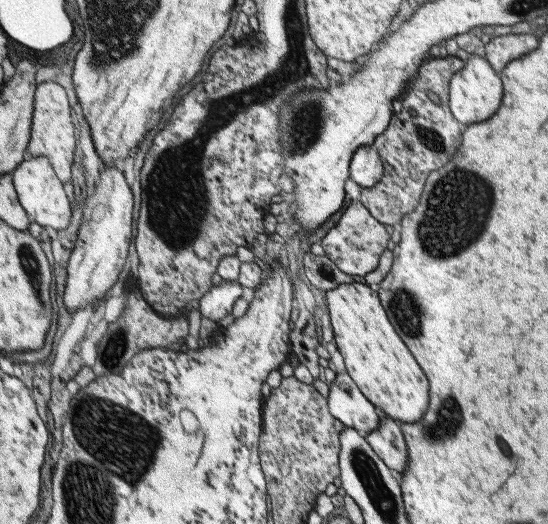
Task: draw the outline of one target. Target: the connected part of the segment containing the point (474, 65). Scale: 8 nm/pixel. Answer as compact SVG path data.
M472 54L472 57L465 63L463 69L455 73L450 80L451 113L463 127L481 123L496 115L504 93L500 74L493 69L493 65L487 58Z

